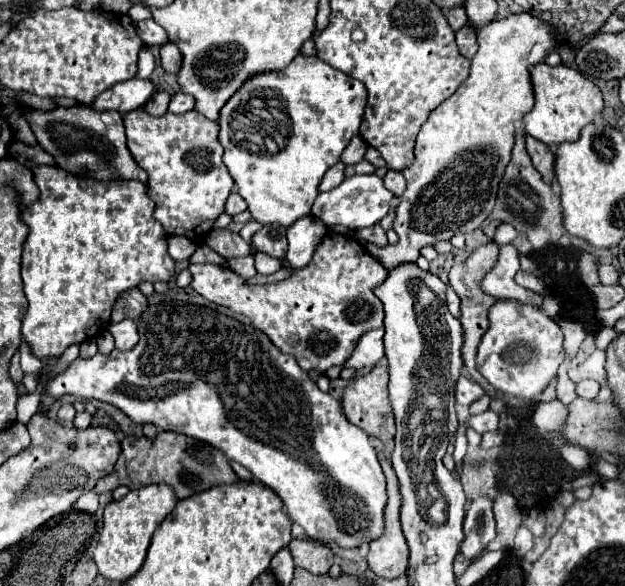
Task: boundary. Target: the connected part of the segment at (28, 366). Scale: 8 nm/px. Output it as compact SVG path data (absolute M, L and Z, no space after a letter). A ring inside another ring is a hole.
M21 344L21 368L25 374L41 374L43 370L43 362L39 362L39 358L31 358L31 354L27 354L27 346Z

